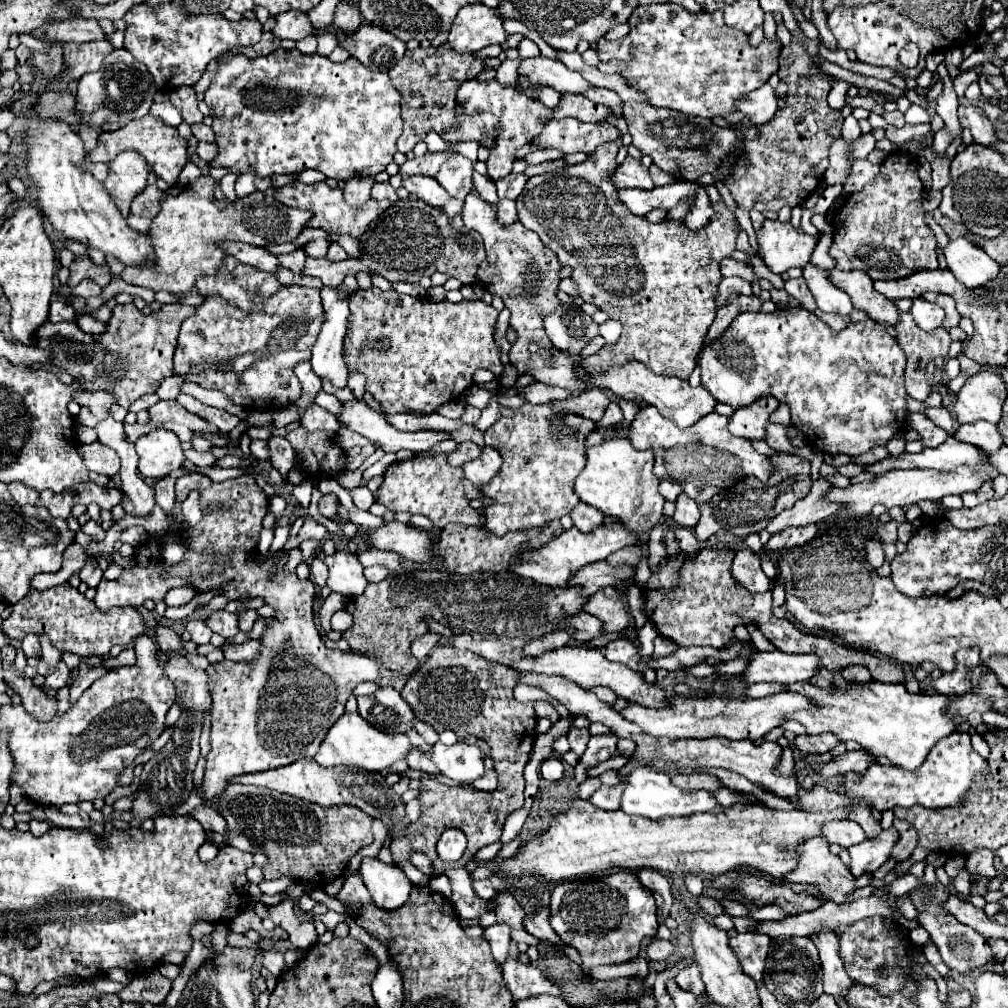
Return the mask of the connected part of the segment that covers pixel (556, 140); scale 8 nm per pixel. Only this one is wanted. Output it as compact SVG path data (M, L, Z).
M575 118L551 120L539 138L533 138L533 146L557 148L561 152L585 152L591 154L597 146L617 138L618 129L610 124L585 123Z

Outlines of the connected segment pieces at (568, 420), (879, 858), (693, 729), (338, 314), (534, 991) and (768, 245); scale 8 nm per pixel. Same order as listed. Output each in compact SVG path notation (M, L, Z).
M523 404L519 410L501 408L501 416L497 422L485 432L485 444L493 446L501 458L503 466L487 486L483 486L483 494L493 498L495 504L487 506L483 510L485 524L483 528L491 534L503 536L507 532L515 530L527 530L527 528L539 528L547 524L553 518L561 518L573 510L573 506L579 502L579 496L575 494L574 482L577 474L583 470L585 464L585 440L587 436L595 432L595 424L577 418L577 414L559 414L559 410L551 410L551 404Z
M891 826L889 830L883 830L877 838L867 838L861 844L855 844L849 848L851 854L851 872L855 876L861 876L865 872L875 872L881 864L885 864L891 856L891 846L899 840L899 832Z
M781 692L771 694L759 700L739 700L739 698L719 698L719 696L705 696L705 698L683 698L673 696L667 708L647 708L641 704L627 706L621 714L641 726L643 732L651 736L667 736L667 738L711 738L723 736L731 740L757 740L775 726L785 720L785 714L811 708L811 700L803 694L795 692Z
M323 288L325 322L321 334L313 346L311 366L319 378L329 380L335 388L347 386L347 366L343 362L343 338L349 318L349 302L339 300L339 288Z
M511 940L509 954L503 964L503 978L505 978L507 990L513 996L513 1002L531 998L531 996L539 996L539 994L561 996L561 990L551 980L547 980L535 966L521 964L519 954L521 952L517 948L517 942Z
M767 220L757 230L757 250L767 268L775 274L783 274L789 268L803 268L817 242L803 232L797 232L791 222Z

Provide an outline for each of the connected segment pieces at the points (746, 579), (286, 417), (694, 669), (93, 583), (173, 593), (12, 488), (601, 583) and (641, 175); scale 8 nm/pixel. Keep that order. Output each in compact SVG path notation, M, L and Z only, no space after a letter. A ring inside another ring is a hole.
M743 548L737 552L731 572L733 572L733 578L753 594L767 592L771 588L771 580L761 570L759 554L749 552L749 548Z
M295 404L277 409L273 413L273 424L275 427L286 427L288 424L297 421L300 421L300 416Z
M699 662L699 664L693 664L693 666L689 666L689 668L683 668L685 672L689 672L689 674L693 674L693 676L699 676L699 678L703 678L703 676L709 676L709 674L715 674L715 670L713 670L713 666L709 666L707 662Z
M89 558L89 562L81 568L81 580L89 586L89 588L97 588L97 584L103 578L103 570L99 568L99 564L95 562L95 558Z
M189 586L171 588L171 590L165 594L165 604L167 604L167 606L183 606L183 604L187 604L193 596L195 596L195 590L189 588Z
M21 482L9 484L9 492L13 494L13 498L15 498L15 502L19 506L23 506L23 504L35 504L37 498L39 498L37 490L31 490L31 486L23 486Z
M605 560L603 562L591 562L591 564L583 566L583 570L575 572L575 578L571 578L571 582L567 582L567 588L579 586L583 590L583 594L591 596L599 588L605 588L605 586L617 586L619 588L621 586L619 582L631 578L631 574L635 574L635 570L631 566L613 568Z
M635 158L623 160L623 164L619 164L611 174L611 180L615 180L617 188L641 188L641 190L653 188L649 170Z

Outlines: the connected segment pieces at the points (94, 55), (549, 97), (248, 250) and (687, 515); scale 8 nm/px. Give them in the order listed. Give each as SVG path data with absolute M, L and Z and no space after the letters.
M105 40L87 44L65 44L63 52L67 58L67 66L71 66L71 70L67 70L67 74L63 74L59 82L73 82L87 72L97 72L101 68L101 62L111 50L113 46Z
M531 85L529 87L531 90L536 90L538 92L539 100L548 108L554 108L559 104L559 97L561 94L548 86L535 86Z
M223 242L219 246L223 246L223 250L227 250L227 254L233 256L233 258L237 258L239 262L255 266L255 268L259 268L263 272L271 272L273 274L277 270L277 266L279 266L277 258L273 254L269 254L265 248L243 246L239 242Z
M679 494L679 498L675 500L675 514L673 520L683 526L683 528L693 528L699 520L699 506L693 498L689 498L687 494Z

